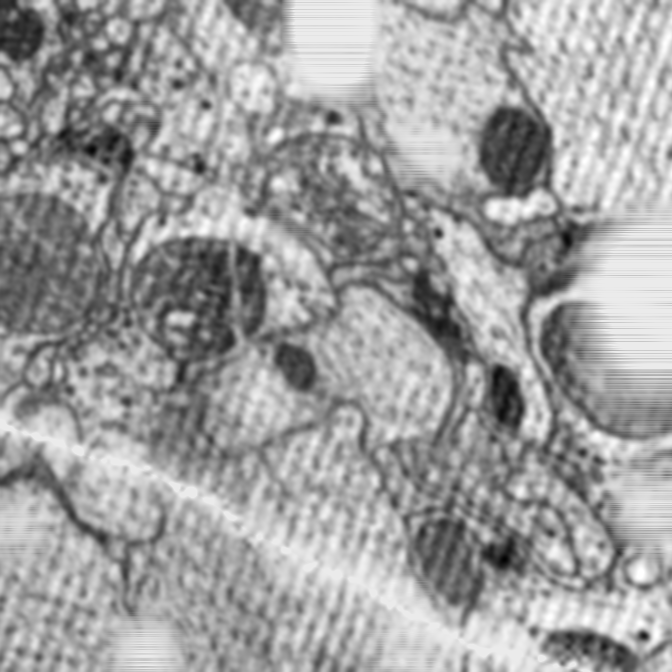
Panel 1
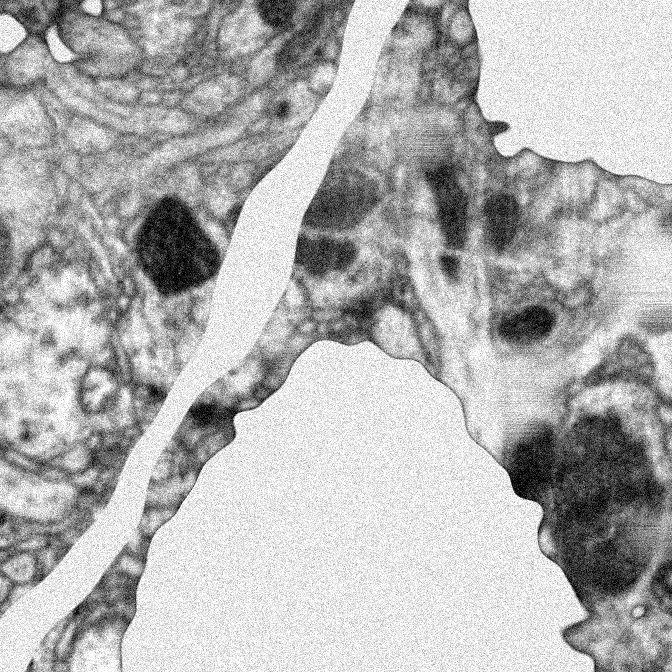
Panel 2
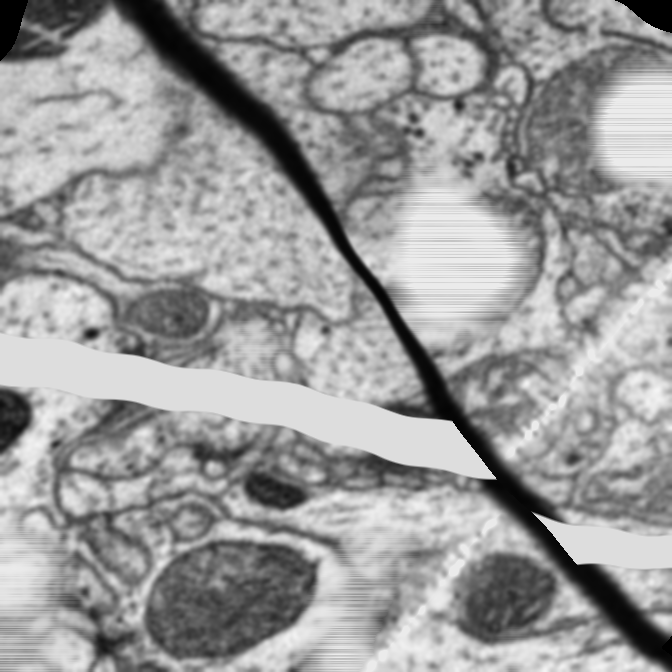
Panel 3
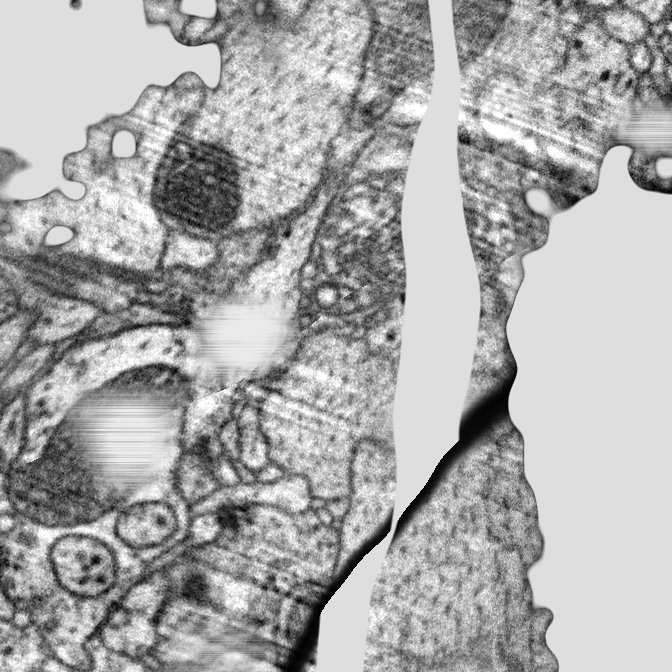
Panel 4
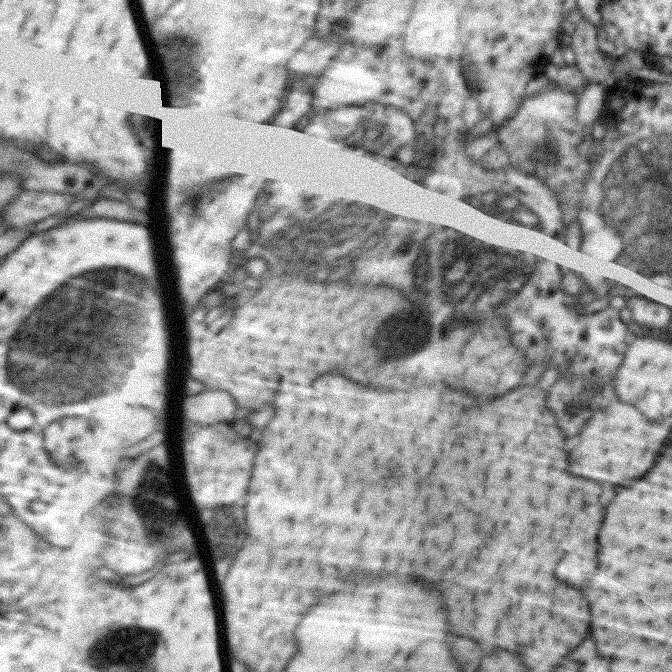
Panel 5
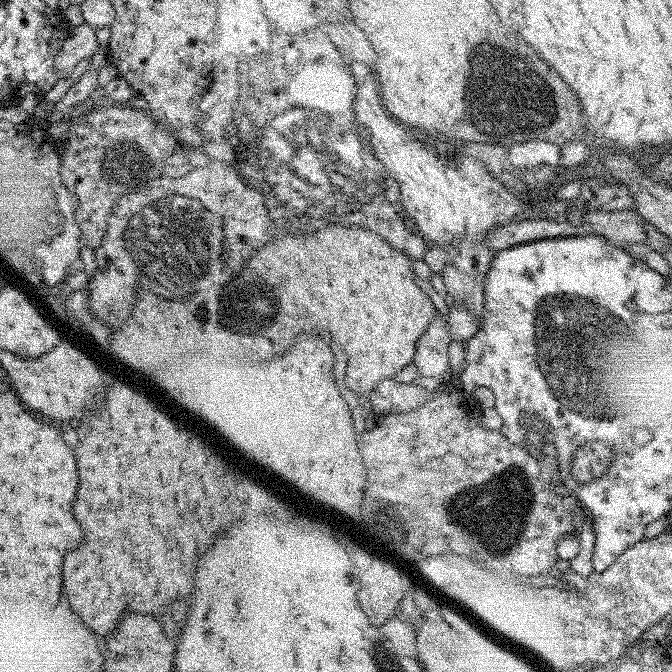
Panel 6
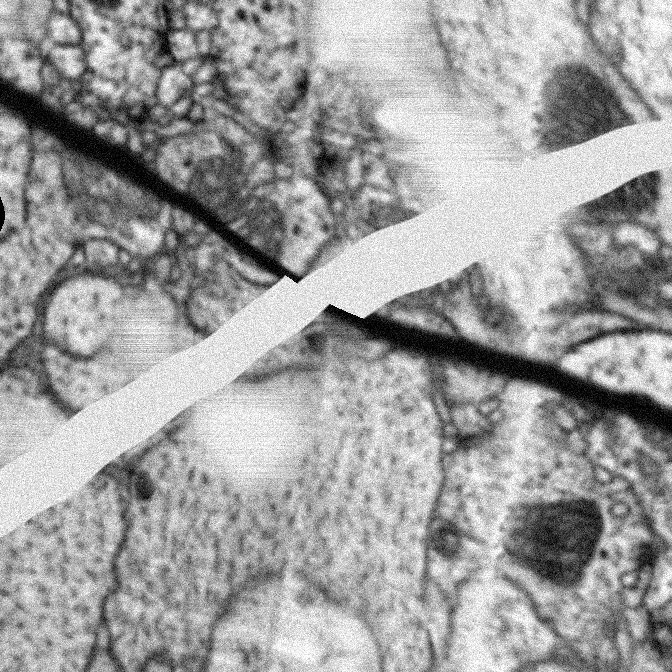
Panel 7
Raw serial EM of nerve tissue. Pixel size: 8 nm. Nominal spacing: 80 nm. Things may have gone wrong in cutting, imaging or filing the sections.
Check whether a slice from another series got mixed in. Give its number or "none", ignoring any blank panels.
2

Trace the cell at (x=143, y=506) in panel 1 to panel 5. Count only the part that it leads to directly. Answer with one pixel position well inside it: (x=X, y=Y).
(x=619, y=444)

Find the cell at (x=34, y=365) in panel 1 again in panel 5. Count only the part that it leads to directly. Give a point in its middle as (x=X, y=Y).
(x=648, y=313)

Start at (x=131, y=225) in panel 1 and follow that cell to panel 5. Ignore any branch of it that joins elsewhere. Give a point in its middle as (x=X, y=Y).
(x=543, y=135)

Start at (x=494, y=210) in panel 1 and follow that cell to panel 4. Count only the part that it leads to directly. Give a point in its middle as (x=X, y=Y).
(x=185, y=250)

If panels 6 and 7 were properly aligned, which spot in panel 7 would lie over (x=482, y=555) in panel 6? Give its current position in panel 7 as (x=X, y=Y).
(x=538, y=573)

